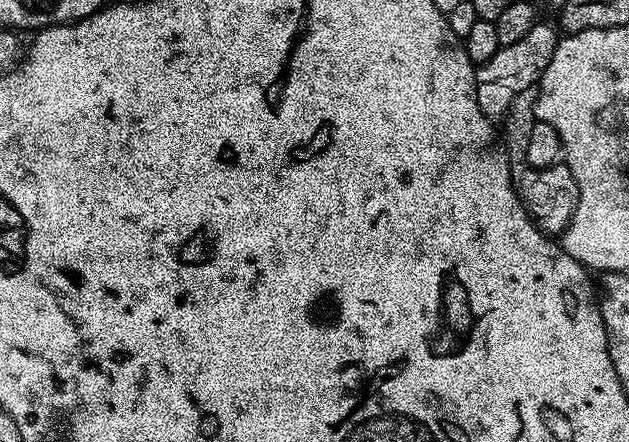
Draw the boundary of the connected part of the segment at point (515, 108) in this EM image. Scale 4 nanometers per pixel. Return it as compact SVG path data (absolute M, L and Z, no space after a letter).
M539 87L522 90L510 104L509 112L502 121L502 147L508 151L508 165L512 171L512 182L516 185L516 192L520 195L520 201L536 227L545 234L560 234L567 228L574 218L574 210L578 210L580 195L578 194L578 182L574 182L574 174L570 174L567 167L560 169L548 168L545 172L539 172L532 168L528 161L528 151L532 148L532 135L538 129L536 119L536 103L538 102Z

